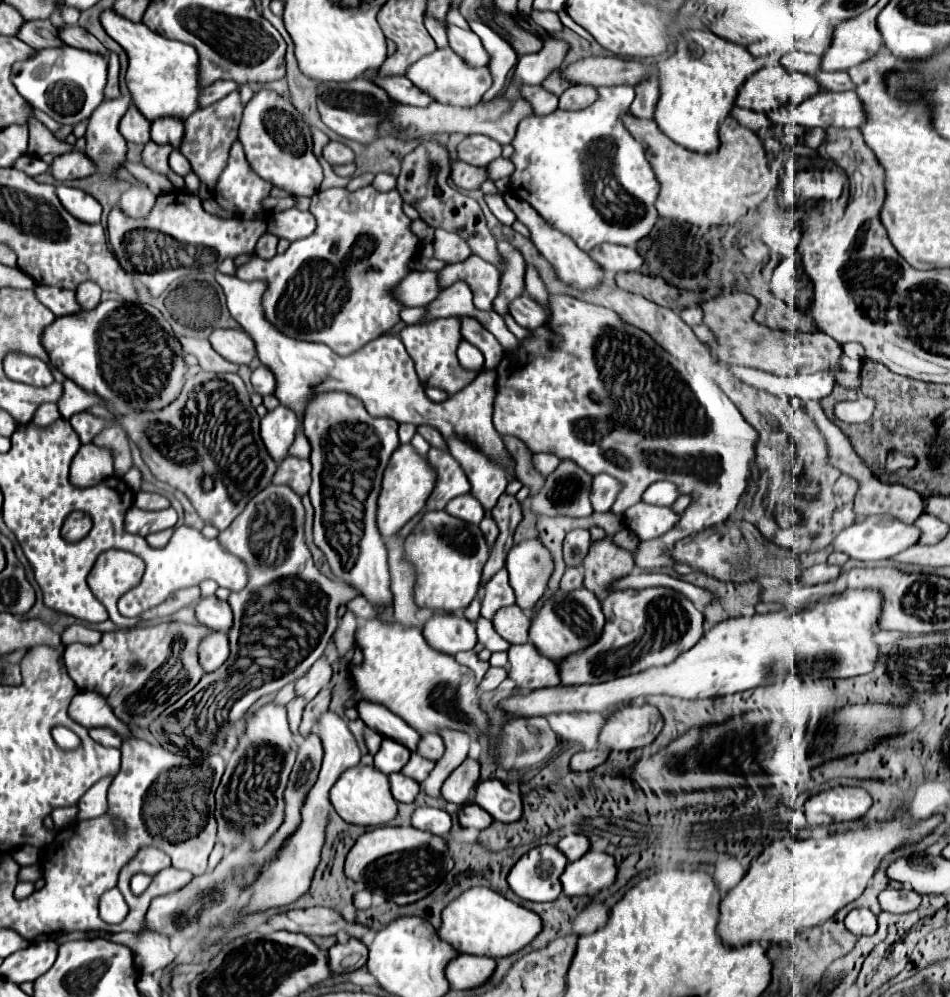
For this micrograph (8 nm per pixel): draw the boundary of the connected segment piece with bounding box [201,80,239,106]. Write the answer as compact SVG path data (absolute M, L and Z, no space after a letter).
M217 80L217 82L213 82L211 86L207 86L203 90L203 94L201 94L201 106L213 104L213 102L225 98L229 92L233 92L237 88L239 88L239 84L235 84L233 80Z

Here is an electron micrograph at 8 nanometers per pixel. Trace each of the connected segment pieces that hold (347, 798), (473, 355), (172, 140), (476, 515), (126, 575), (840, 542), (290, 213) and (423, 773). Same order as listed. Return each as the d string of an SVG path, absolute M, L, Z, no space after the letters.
M363 764L353 766L343 776L339 776L339 780L331 788L331 804L343 820L363 826L387 824L397 814L397 800L389 790L387 774L379 772L375 766L363 766Z
M465 338L459 344L457 358L459 358L459 364L465 370L473 370L473 372L481 372L483 370L483 354L481 354L481 350L475 348L471 342L467 342Z
M167 118L167 120L159 120L153 122L151 126L151 140L159 142L161 146L169 144L173 148L179 148L183 142L183 122L179 122L177 118Z
M463 494L463 496L453 498L453 500L447 504L445 510L447 510L451 516L461 518L461 520L471 522L471 524L479 524L481 518L485 516L485 510L483 510L481 502L479 502L475 496L471 496L471 494Z
M107 550L97 558L95 570L87 578L91 590L105 604L109 618L119 628L137 626L139 618L125 618L117 610L117 600L128 590L138 585L145 571L141 558L125 550Z
M867 516L867 518L857 520L855 524L843 528L833 538L831 546L833 546L833 550L845 552L847 556L851 556L855 560L871 562L871 560L887 560L887 558L903 552L907 546L917 544L917 540L919 540L919 530L915 526L903 524L891 516Z
M299 208L283 210L273 216L273 234L289 242L309 236L315 230L315 218L311 212L301 212Z
M413 754L411 762L407 762L407 766L403 768L403 774L407 774L409 778L415 778L419 784L423 784L433 768L435 768L435 762L427 760L427 758L419 756L419 754Z

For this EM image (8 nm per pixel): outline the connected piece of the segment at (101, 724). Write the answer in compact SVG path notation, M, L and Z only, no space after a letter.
M79 691L71 702L71 718L87 728L111 728L121 738L131 738L131 732L107 706L105 698L93 691Z

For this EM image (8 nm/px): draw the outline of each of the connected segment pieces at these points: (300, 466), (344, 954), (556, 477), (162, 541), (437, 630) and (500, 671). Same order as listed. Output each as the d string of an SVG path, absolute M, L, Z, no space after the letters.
M287 456L283 462L279 462L279 470L275 472L273 482L291 486L291 490L299 496L307 494L311 484L311 462Z
M357 938L347 944L335 944L329 948L329 968L333 974L349 974L367 962L367 946Z
M561 460L559 466L545 478L543 488L537 494L533 494L533 498L529 498L531 510L539 516L577 516L577 518L591 516L593 514L593 506L589 500L591 482L593 476L579 464L575 464L573 460Z
M167 528L167 530L163 530L163 532L151 534L151 536L147 536L147 542L149 542L151 546L155 546L155 548L163 548L163 546L171 540L173 532L175 532L175 528Z
M435 612L425 622L423 636L427 638L431 648L447 652L451 656L463 650L471 650L477 644L475 624L465 616L449 612Z
M489 668L487 674L485 674L485 678L483 678L481 684L479 684L479 690L481 690L481 692L495 690L505 678L507 678L507 670L505 670L505 668Z

